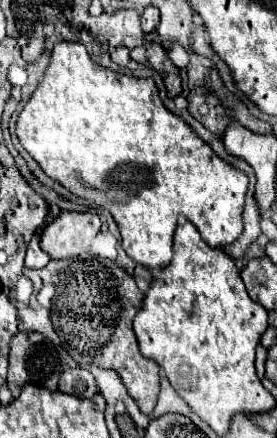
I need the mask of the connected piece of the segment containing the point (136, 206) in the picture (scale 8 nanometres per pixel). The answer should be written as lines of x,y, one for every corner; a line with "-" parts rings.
56,43
52,49
52,57
50,57
50,65
44,73
44,79
38,83
36,91
30,95
28,103
24,105
22,113
18,115
16,121
16,135
20,145
30,153
30,157
40,165
40,169
54,181
58,181
62,187
66,187
70,193
94,201
96,205
102,205
104,209
108,209
114,217
114,221
118,223
120,235
122,235
122,249
126,251
126,255
130,259
134,259
140,265
146,265
150,269
168,265
170,257
170,247
172,247
172,233
176,229
176,219
178,215
184,215
190,223
196,225
196,229
200,231
202,239
208,241
208,245
212,247
224,247
232,241
236,241
242,233
242,209
244,209
244,195
248,189
248,177
244,173
238,173
238,169
232,169
226,161
220,161
220,157
216,157
216,153
212,153
212,149
206,145
206,141
202,141
194,131
190,131
190,127
186,125
184,119
180,119
178,115
170,113
164,103
158,97
158,87
154,83
154,79
136,79
124,73
114,73
106,67
100,67
98,63
94,63
86,51
86,47
82,43

